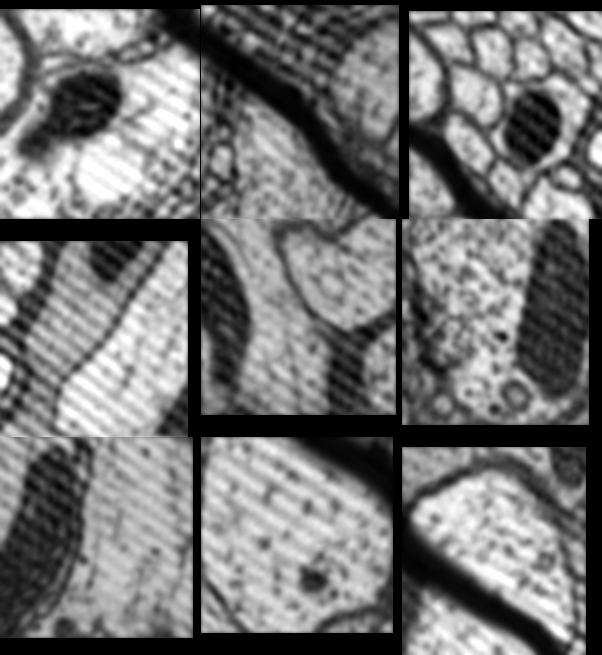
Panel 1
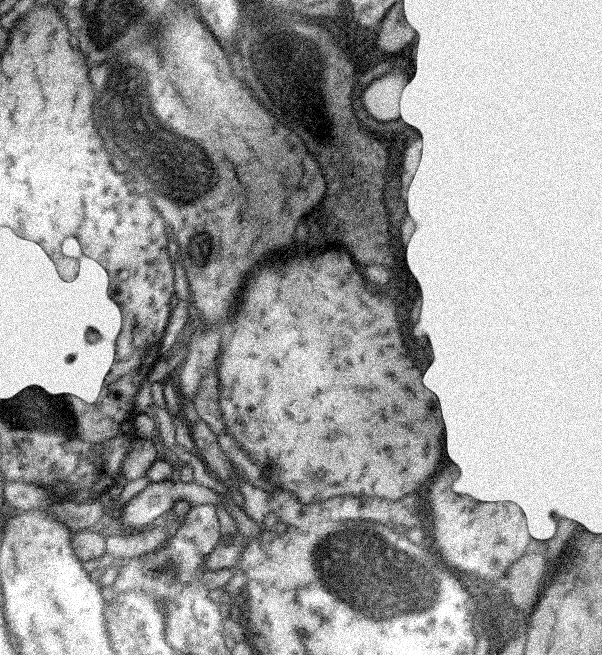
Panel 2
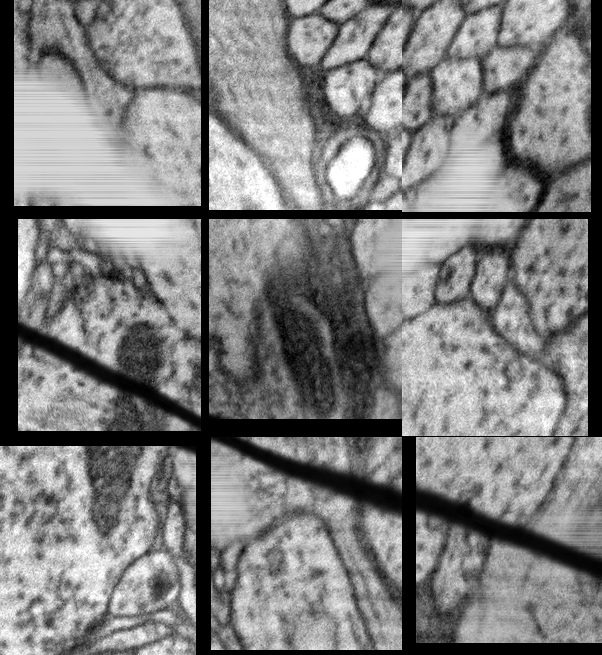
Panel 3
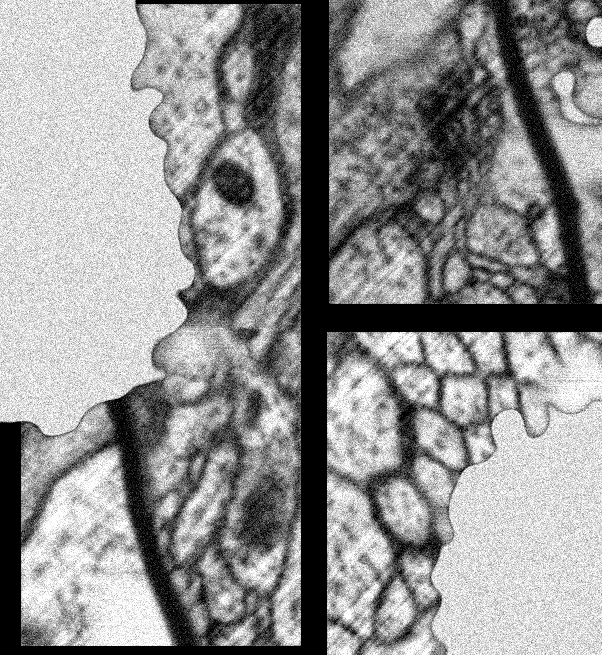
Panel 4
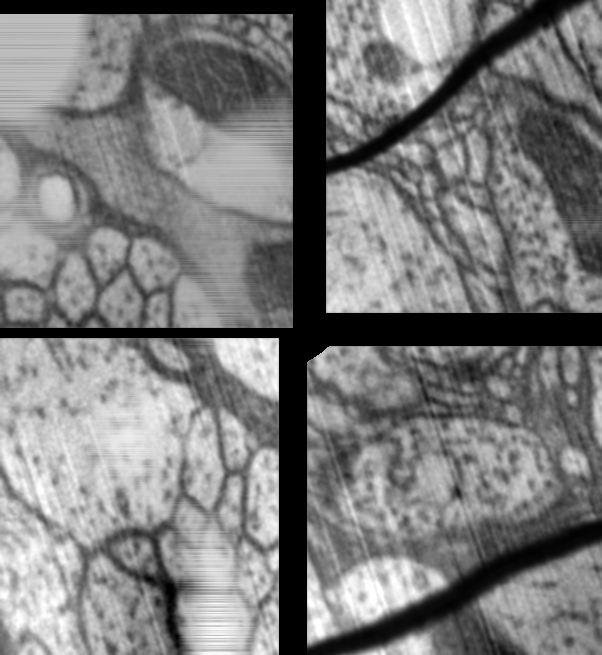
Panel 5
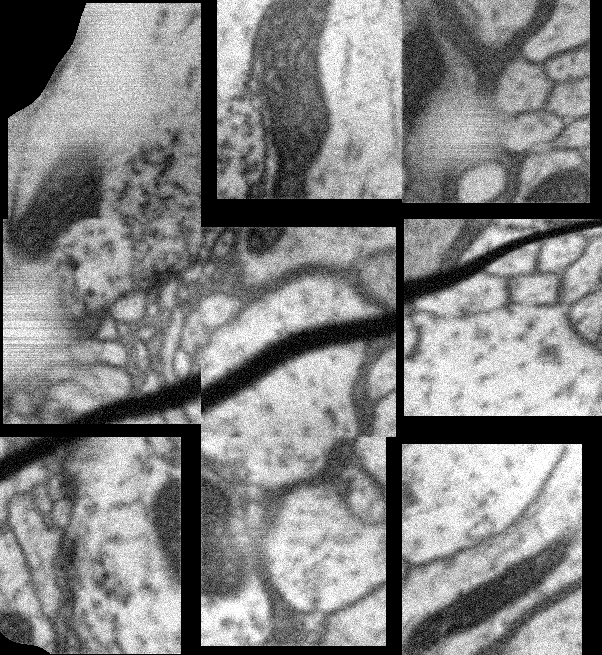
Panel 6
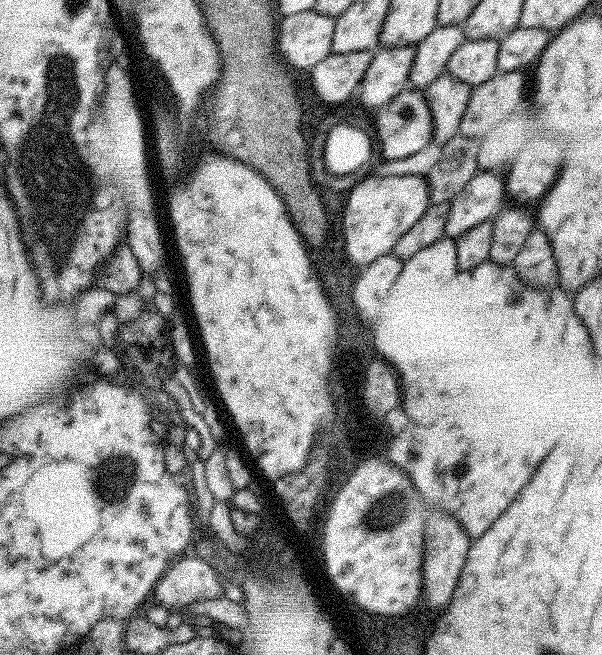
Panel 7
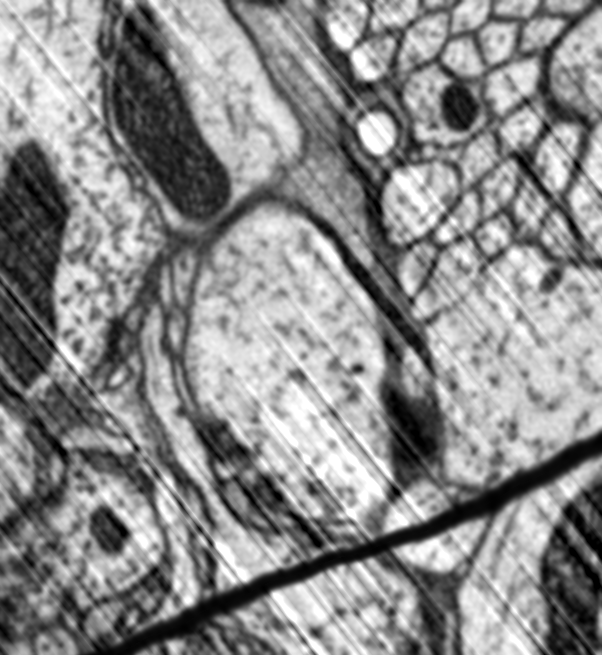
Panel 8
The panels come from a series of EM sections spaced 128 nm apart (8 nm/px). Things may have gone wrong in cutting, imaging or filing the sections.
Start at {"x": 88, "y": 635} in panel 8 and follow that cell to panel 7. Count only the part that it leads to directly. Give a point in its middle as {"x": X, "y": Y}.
{"x": 105, "y": 636}

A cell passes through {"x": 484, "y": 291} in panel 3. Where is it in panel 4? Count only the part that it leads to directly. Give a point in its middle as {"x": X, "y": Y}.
{"x": 418, "y": 568}

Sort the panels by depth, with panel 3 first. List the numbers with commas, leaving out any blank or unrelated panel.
3, 4, 7, 5, 8, 1, 6, 2

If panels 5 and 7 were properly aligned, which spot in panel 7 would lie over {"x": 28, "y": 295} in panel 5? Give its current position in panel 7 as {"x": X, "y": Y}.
{"x": 441, "y": 82}

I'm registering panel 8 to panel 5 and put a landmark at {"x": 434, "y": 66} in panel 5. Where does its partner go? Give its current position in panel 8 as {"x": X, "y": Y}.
{"x": 63, "y": 482}

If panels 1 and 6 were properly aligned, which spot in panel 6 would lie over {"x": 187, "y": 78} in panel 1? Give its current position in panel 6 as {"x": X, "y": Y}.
{"x": 109, "y": 447}

